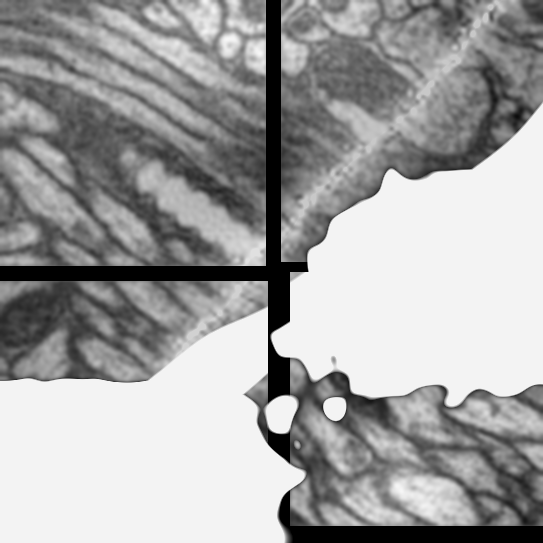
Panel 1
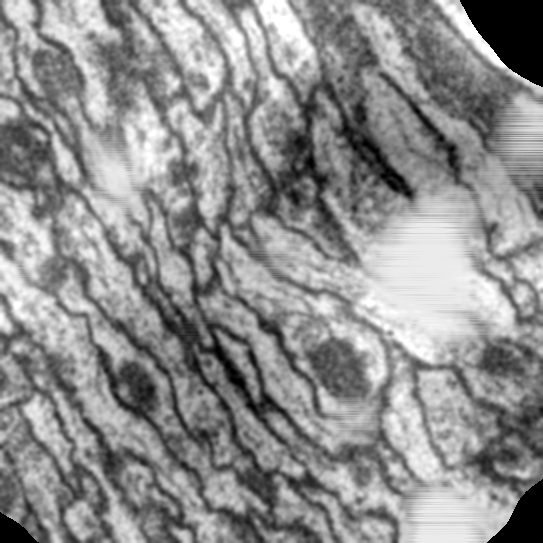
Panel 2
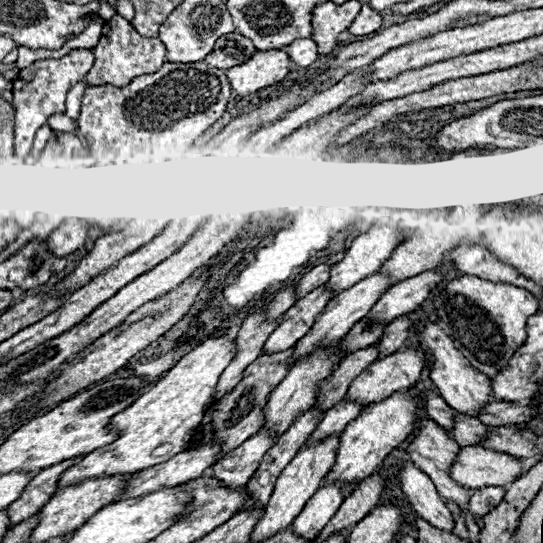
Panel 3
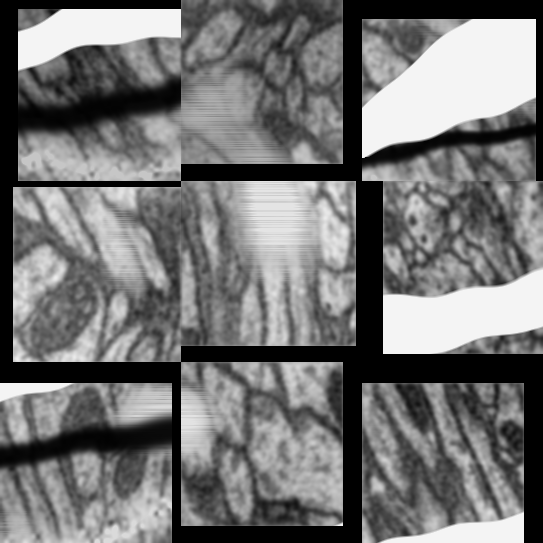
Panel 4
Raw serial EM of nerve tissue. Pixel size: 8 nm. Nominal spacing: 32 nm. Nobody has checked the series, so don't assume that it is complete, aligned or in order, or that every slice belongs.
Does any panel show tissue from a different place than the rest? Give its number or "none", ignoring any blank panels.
2

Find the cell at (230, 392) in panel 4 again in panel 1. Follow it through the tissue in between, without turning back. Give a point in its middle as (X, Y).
(469, 465)

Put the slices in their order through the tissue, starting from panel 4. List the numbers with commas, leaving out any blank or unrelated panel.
4, 3, 1

